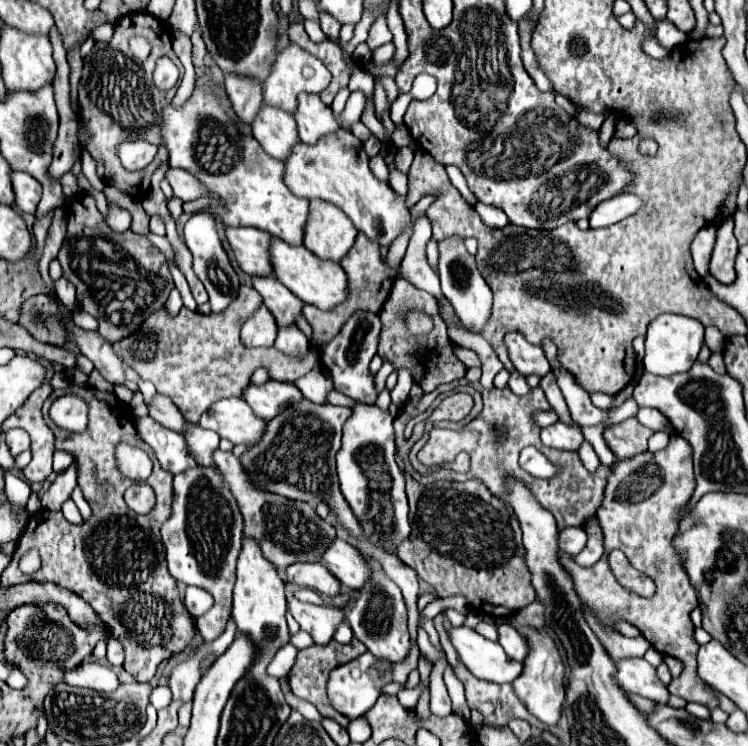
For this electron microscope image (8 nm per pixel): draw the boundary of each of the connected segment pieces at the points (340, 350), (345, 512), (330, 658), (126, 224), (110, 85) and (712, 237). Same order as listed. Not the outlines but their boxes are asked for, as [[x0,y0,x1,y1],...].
[[320,311,382,405],[242,399,362,537],[288,639,366,727],[104,205,132,233],[78,13,176,199],[692,225,716,277]]

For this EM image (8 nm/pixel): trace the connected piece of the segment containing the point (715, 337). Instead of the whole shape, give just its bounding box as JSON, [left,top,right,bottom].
[706,327,724,353]

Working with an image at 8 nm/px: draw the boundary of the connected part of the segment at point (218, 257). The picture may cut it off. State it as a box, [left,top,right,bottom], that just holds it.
[184,211,240,313]

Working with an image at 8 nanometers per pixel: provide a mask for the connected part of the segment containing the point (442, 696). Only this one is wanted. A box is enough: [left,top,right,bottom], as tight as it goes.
[430,654,452,717]

